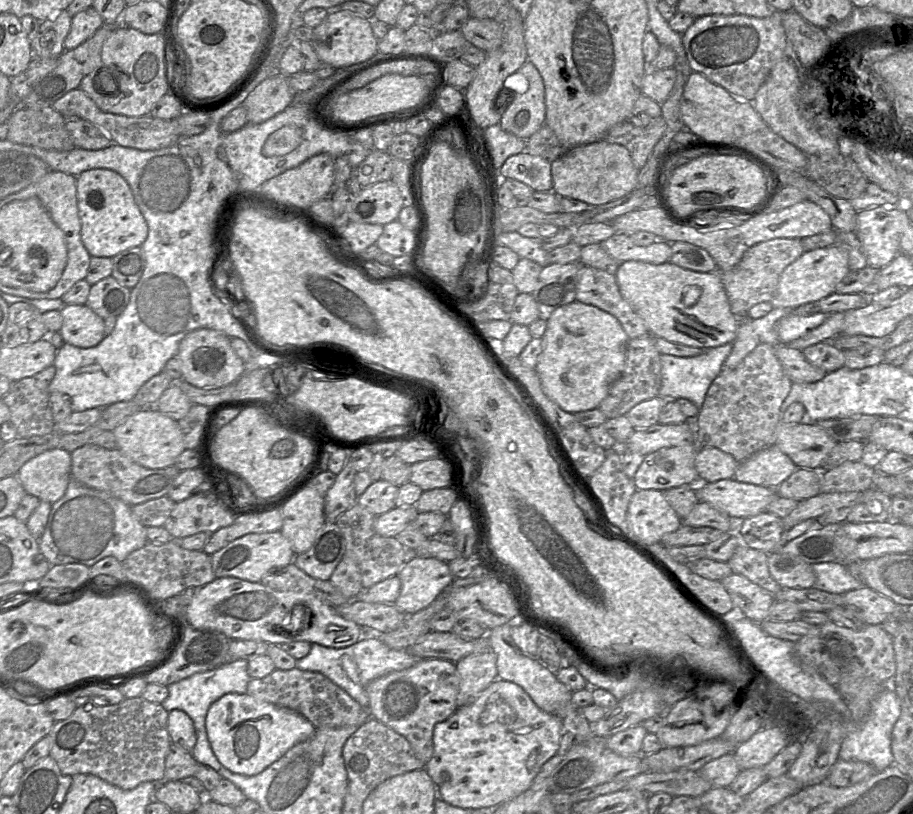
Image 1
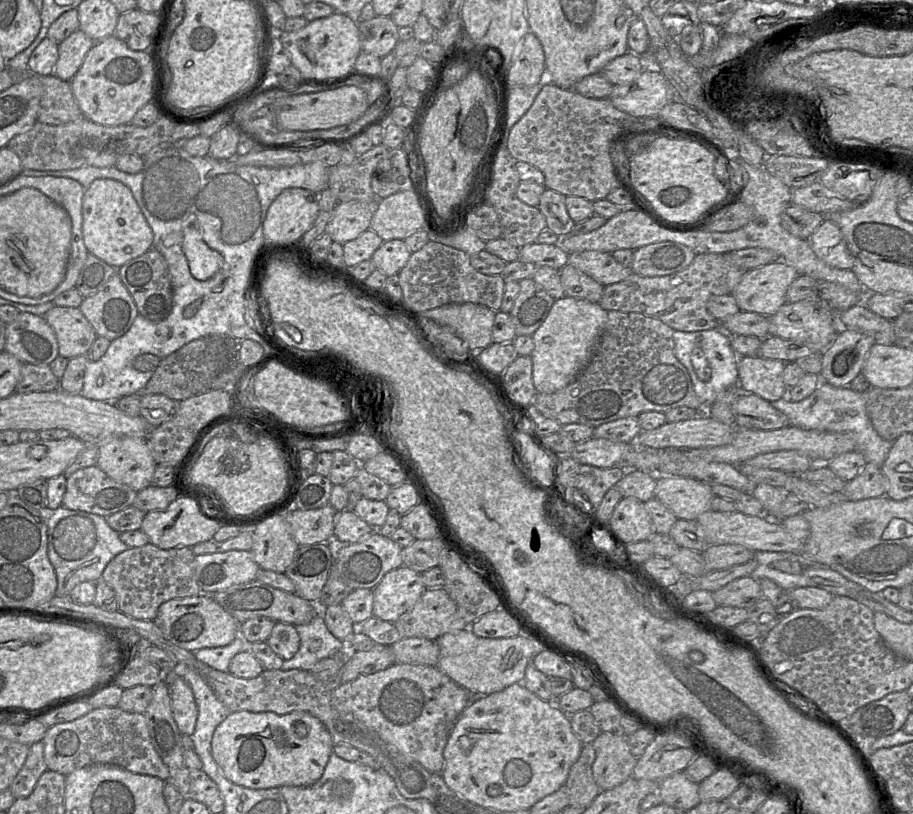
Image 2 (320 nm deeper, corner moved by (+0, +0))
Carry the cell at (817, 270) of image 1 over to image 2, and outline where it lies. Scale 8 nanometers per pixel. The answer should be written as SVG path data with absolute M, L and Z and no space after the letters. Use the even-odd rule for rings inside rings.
M782 260L746 271L732 296L740 310L770 317L785 304L787 290L798 272Z

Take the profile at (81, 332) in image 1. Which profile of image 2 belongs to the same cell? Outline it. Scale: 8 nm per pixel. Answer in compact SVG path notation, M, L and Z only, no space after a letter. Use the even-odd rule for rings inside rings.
M54 305L43 317L55 333L60 356L70 359L89 353L97 335L79 308Z

